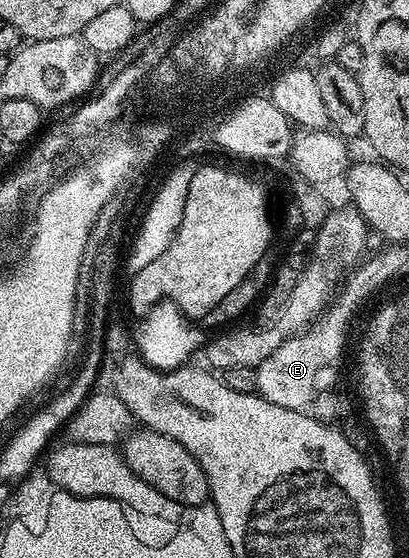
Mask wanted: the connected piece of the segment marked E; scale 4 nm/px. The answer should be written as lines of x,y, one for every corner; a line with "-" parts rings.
359,280
350,287
340,289
330,305
315,320
283,342
263,363
257,365
255,389
261,397
276,406
303,411
317,401
315,399
321,392
325,390
325,393
335,385
333,383
341,367
349,323
358,307
371,295
365,287
366,282

